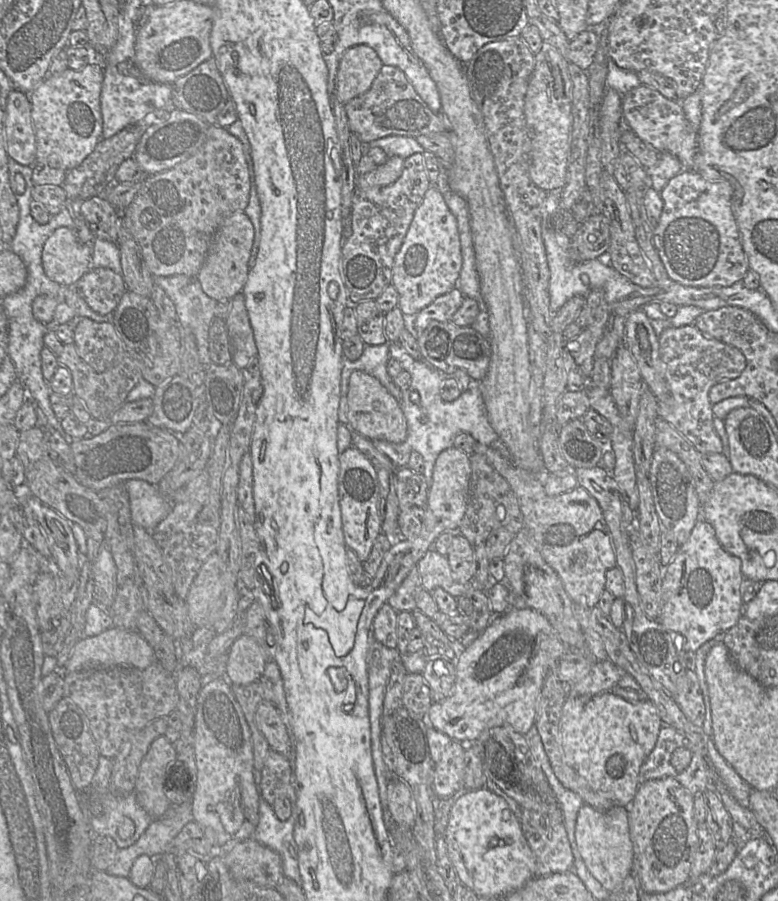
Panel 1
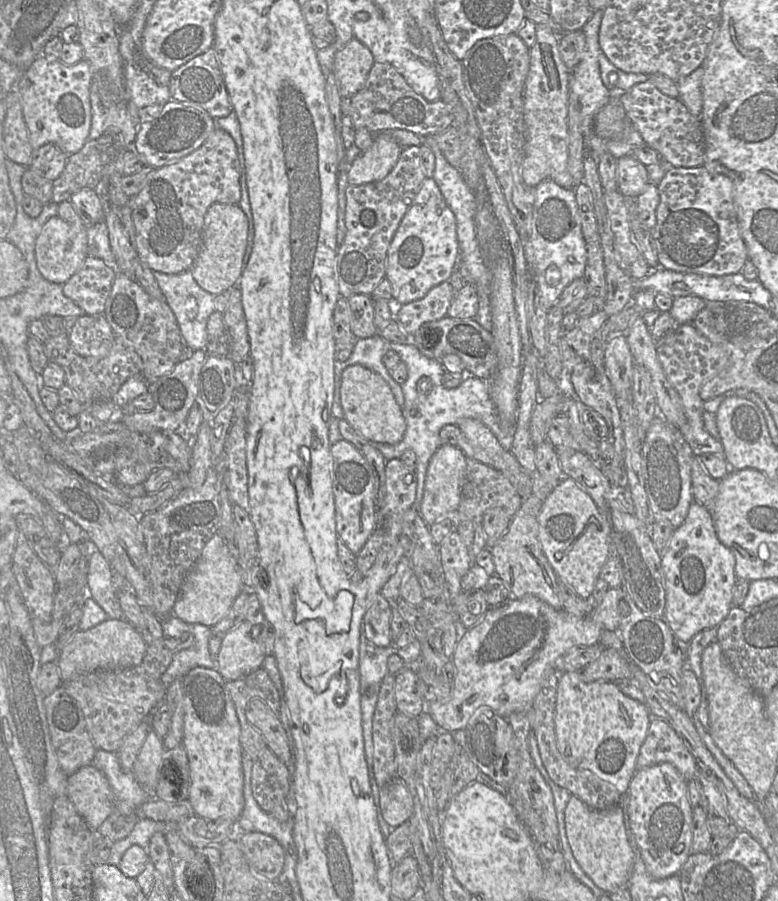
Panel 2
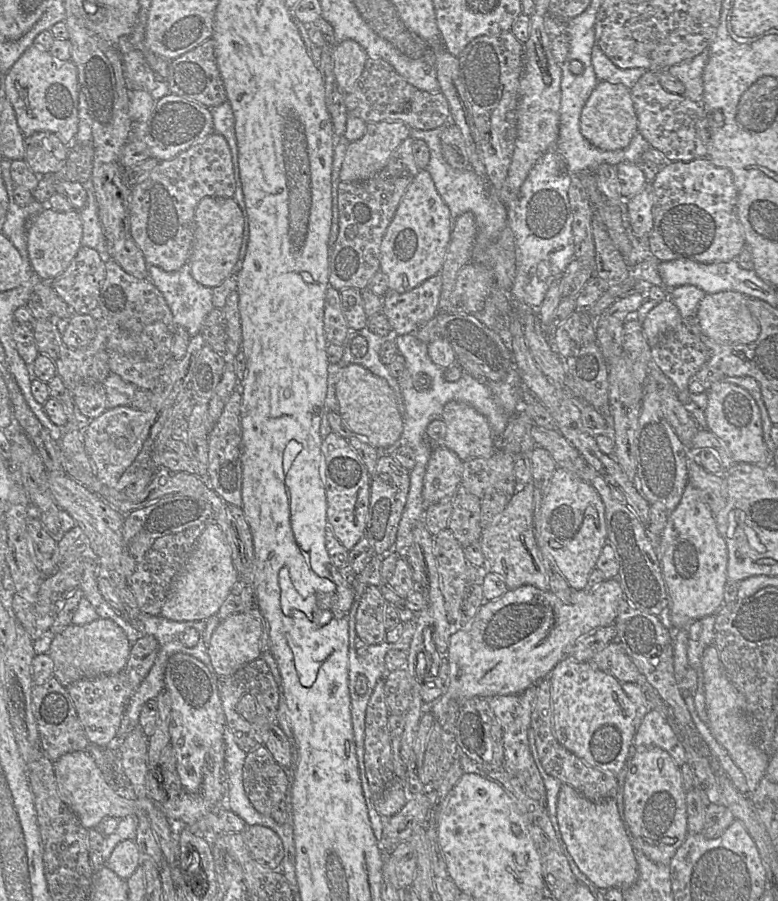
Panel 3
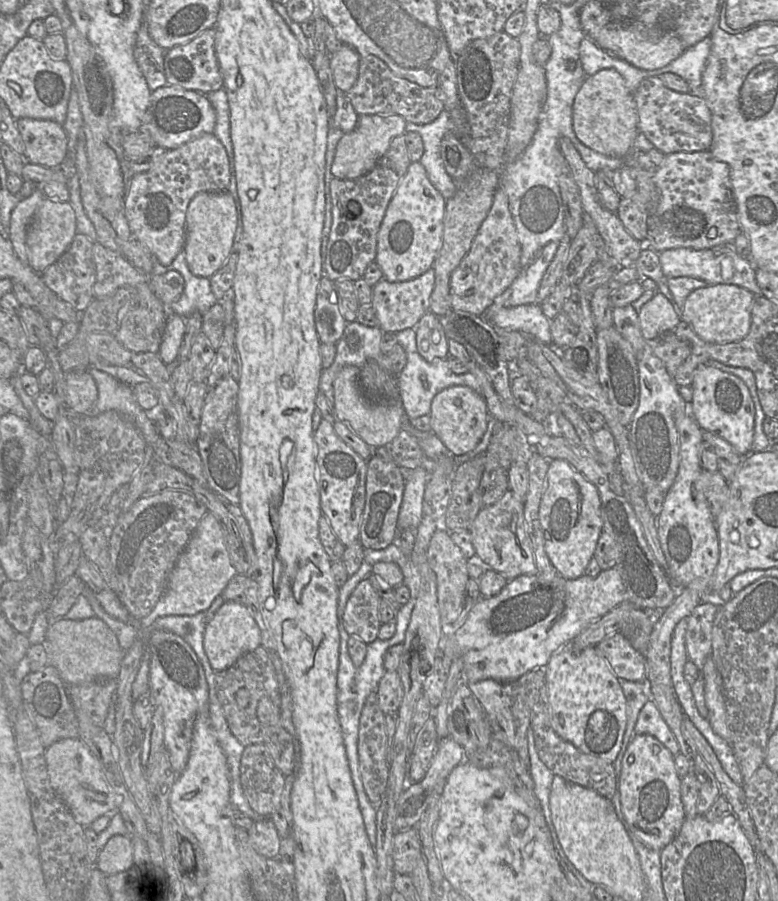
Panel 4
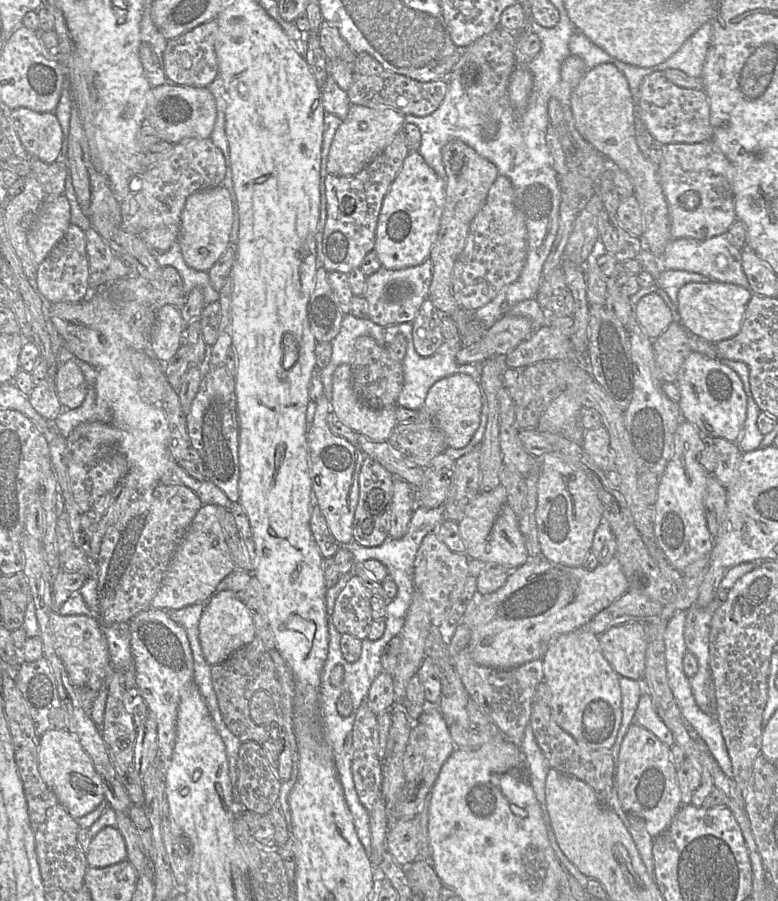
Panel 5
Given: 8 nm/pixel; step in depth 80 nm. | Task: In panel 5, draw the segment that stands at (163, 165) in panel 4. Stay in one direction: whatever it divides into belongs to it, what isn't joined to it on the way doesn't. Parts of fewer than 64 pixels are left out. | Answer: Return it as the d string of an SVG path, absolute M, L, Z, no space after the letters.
M210 137L186 139L175 144L167 156L144 173L136 174L142 181L141 189L134 194L139 213L137 235L151 250L169 250L179 239L181 214L187 198L197 191L222 185L225 175L225 158Z

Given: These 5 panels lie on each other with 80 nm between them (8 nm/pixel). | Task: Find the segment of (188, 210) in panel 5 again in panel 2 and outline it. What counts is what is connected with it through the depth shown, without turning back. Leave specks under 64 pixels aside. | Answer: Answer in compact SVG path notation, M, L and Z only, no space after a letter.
M212 204L204 217L201 245L190 272L197 284L212 295L237 286L243 272L248 240L248 220L236 204Z

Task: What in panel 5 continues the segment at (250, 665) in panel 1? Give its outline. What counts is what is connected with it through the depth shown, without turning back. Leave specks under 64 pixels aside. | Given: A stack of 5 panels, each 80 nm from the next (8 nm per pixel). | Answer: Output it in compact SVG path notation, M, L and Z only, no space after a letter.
M221 591L207 600L207 606L199 620L199 640L209 665L223 662L234 651L250 643L255 637L256 630L247 607L231 591Z

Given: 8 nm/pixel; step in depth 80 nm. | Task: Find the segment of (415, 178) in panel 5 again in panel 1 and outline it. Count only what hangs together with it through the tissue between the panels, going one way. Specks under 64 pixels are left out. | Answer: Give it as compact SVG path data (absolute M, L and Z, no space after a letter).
M432 184L416 209L394 258L392 285L399 294L398 308L406 316L414 315L430 305L437 297L453 290L457 285L462 263L457 219L438 188Z

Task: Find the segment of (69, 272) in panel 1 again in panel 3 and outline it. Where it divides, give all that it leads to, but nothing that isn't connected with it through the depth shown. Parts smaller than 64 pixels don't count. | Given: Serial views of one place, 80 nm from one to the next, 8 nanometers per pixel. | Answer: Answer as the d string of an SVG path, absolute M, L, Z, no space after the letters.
M48 205L27 221L27 250L29 263L44 281L51 281L62 273L82 246L82 221L76 210L55 211Z

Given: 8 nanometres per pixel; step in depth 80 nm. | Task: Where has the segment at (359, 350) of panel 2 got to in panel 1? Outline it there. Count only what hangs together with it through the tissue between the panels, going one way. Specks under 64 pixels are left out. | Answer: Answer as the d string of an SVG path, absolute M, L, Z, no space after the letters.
M387 343L381 345L365 345L361 357L355 361L350 361L348 358L343 356L340 403L338 410L340 423L349 426L349 419L347 416L347 394L349 377L354 370L364 371L378 379L400 405L402 392L400 388L395 385L387 371L387 361L389 357L389 347Z

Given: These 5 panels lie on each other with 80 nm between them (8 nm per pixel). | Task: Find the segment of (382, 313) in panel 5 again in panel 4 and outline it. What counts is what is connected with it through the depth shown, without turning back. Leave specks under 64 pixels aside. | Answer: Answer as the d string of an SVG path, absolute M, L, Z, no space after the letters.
M430 268L417 278L390 282L383 278L372 287L371 305L383 332L399 332L407 328L414 328L425 313L430 311L430 297L435 285L434 268Z

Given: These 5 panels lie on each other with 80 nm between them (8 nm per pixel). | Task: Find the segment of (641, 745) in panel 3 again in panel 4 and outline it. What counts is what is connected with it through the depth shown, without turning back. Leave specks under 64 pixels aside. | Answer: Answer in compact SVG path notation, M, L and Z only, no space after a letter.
M648 700L639 712L633 735L648 734L660 741L672 755L680 753L678 742L653 700Z

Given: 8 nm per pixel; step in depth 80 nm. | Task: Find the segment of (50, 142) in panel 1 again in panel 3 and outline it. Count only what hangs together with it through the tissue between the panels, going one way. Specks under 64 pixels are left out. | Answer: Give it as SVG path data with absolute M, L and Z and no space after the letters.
M31 45L3 75L2 90L13 106L17 124L25 137L35 132L48 131L55 133L67 145L74 142L79 122L79 85L77 68L72 61L58 60L48 51Z

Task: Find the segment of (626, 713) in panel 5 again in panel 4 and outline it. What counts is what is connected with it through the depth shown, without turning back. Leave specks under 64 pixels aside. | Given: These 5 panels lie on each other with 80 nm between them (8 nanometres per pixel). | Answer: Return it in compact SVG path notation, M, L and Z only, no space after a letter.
M619 679L619 683L622 687L627 703L627 725L623 736L621 749L615 761L613 762L616 785L618 785L618 776L620 776L621 774L621 762L623 755L625 754L625 751L634 736L633 730L635 729L639 712L644 706L644 704L648 701L648 698L643 693L643 685L640 681Z

